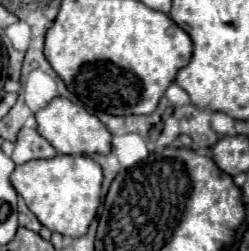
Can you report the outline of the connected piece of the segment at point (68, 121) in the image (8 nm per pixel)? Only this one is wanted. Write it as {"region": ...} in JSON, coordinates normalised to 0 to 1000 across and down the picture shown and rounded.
{"region":[[[225,382],[185,430],[137,454],[145,462],[145,518],[169,550],[185,550],[241,614],[386,614],[386,606],[442,606],[450,534],[434,510],[369,454],[353,454],[329,422],[305,422],[273,390]]]}

